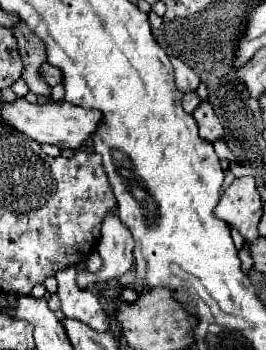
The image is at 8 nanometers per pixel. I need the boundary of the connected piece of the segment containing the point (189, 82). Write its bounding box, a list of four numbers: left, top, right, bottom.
[172,59,200,93]

